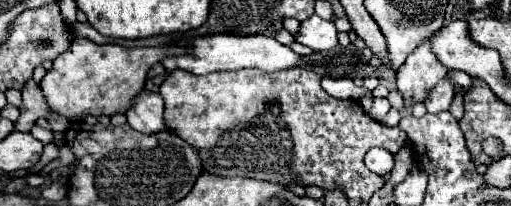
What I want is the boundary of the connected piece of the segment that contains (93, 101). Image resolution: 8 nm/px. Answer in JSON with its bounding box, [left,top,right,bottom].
[41,38,185,120]

